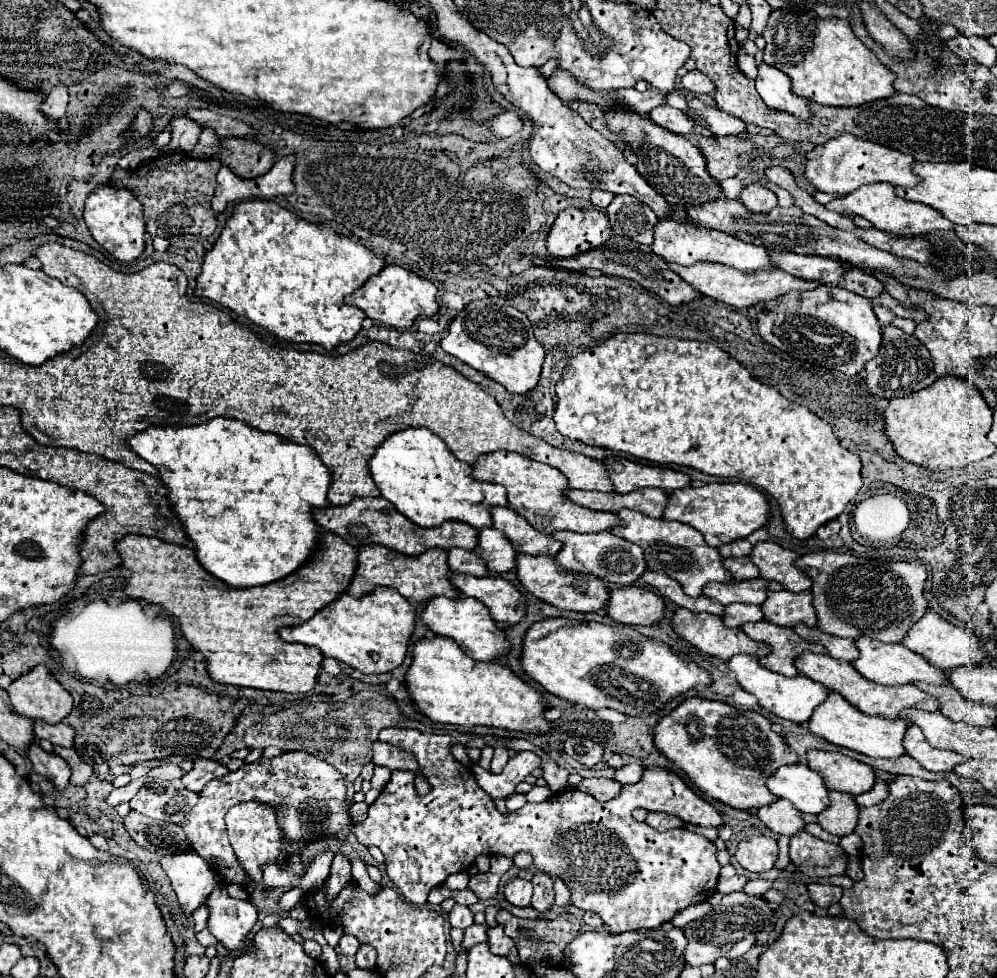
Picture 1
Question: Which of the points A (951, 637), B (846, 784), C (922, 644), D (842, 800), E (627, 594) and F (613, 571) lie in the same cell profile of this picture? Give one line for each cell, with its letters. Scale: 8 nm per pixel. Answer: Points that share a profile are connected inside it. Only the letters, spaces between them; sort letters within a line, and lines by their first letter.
A C
B
D
E
F

